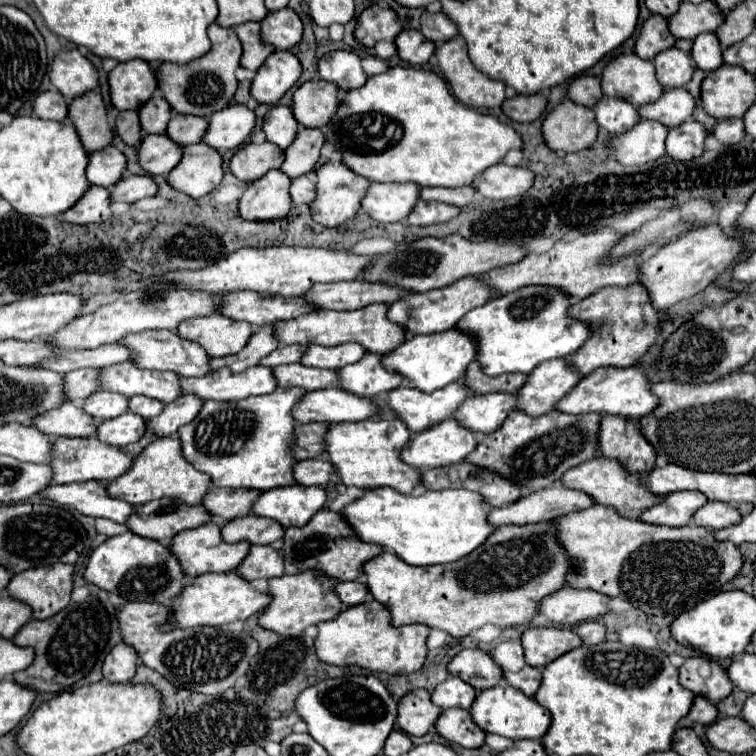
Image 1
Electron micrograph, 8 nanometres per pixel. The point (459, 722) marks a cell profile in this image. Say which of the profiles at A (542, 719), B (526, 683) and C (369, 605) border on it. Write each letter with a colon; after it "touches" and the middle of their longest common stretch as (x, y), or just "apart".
A: touches (476, 723)
B: apart
C: apart

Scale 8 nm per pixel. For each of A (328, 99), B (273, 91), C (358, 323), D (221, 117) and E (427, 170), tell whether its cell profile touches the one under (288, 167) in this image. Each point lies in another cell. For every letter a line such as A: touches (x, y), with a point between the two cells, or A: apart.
A: touches (310, 127)
B: apart
C: apart
D: apart
E: touches (323, 136)

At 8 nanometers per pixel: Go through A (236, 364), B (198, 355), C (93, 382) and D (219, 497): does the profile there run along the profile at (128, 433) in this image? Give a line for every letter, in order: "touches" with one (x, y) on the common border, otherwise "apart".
A: apart
B: apart
C: apart
D: apart

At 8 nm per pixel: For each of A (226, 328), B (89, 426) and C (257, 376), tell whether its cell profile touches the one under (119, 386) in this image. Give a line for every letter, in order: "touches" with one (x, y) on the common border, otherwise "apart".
A: apart
B: apart
C: touches (180, 385)

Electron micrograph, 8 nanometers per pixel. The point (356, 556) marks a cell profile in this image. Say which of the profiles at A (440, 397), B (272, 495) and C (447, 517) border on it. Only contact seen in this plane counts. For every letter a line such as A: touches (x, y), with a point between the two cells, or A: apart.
A: apart
B: touches (306, 522)
C: touches (358, 534)

